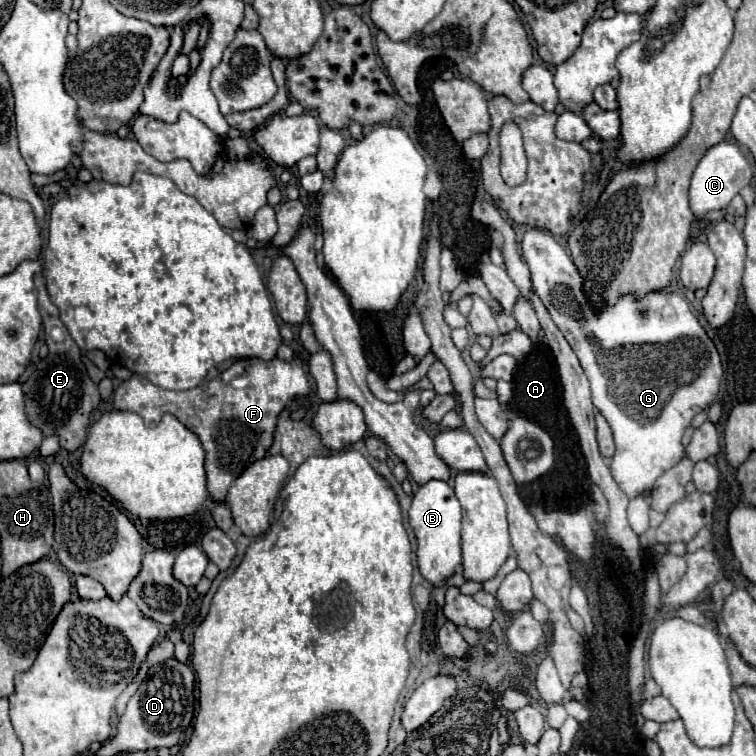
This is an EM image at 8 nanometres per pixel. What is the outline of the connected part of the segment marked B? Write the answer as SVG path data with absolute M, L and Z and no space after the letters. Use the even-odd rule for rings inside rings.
M428 480L422 484L412 498L412 506L408 510L410 526L418 540L418 568L422 576L434 586L442 586L448 576L452 576L462 564L460 550L460 522L462 508L454 496L454 488L444 480Z

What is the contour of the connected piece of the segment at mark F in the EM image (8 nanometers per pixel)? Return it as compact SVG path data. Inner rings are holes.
M298 353L290 362L280 360L278 357L270 362L264 360L238 360L232 368L224 370L218 378L200 384L192 390L184 390L184 392L172 392L172 390L164 390L154 386L152 382L148 382L144 376L140 374L132 374L128 380L124 380L118 390L114 392L114 408L118 410L128 410L128 412L136 412L138 416L142 416L144 424L152 426L158 424L164 412L174 414L184 426L188 426L190 430L194 430L200 440L202 446L206 450L206 474L208 474L208 492L214 500L224 500L226 492L230 488L230 484L234 482L234 478L252 462L264 458L266 448L270 448L272 444L272 436L274 436L274 428L276 428L276 420L278 414L284 410L286 402L290 400L290 396L302 396L310 392L310 376L307 372L306 365L303 364ZM226 408L232 408L232 414L226 414Z

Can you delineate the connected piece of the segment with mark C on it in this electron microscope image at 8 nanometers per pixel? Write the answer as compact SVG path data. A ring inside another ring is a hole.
M720 142L712 146L702 160L698 162L692 184L690 184L690 208L696 220L702 220L710 210L726 208L728 202L748 184L752 184L754 168L748 162L748 158L740 152L740 148L734 142Z

